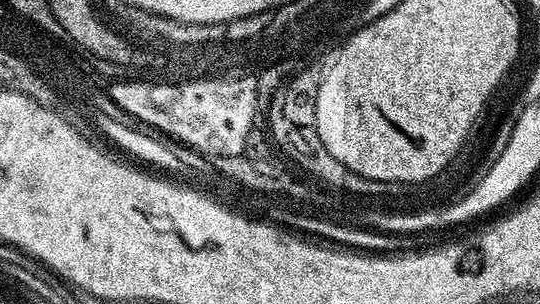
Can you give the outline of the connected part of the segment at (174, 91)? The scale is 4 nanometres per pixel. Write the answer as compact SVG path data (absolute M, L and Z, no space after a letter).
M245 80L200 82L182 87L127 84L114 88L114 97L118 99L118 109L123 116L131 120L139 119L139 124L163 136L171 135L171 140L185 144L201 155L207 151L218 152L220 161L228 161L233 155L238 157L243 154L248 131L254 125L250 119L254 111L254 83Z

